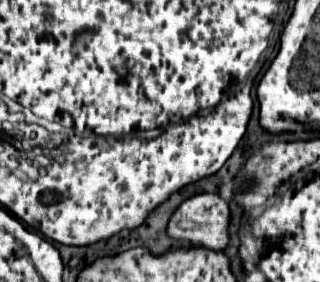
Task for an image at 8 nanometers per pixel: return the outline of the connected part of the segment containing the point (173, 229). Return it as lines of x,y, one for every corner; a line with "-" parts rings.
197,194
185,200
171,216
167,232
177,240
189,240
191,244
203,244
211,250
225,250
229,246
229,204
219,194

